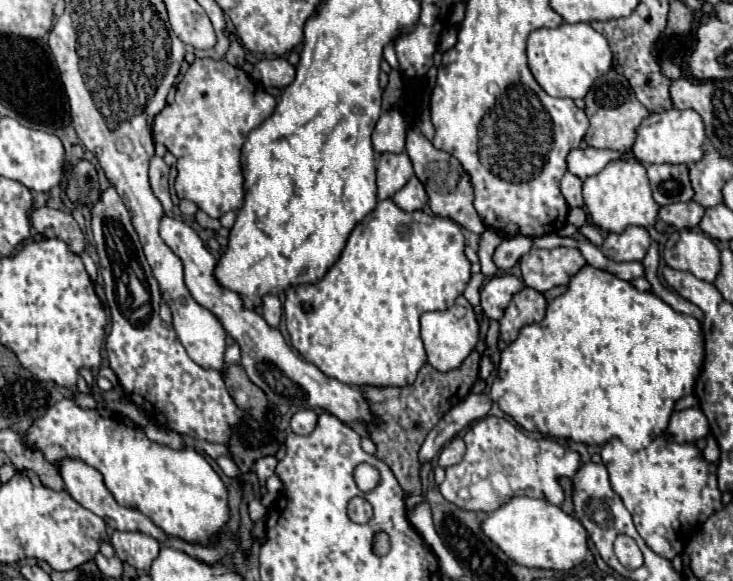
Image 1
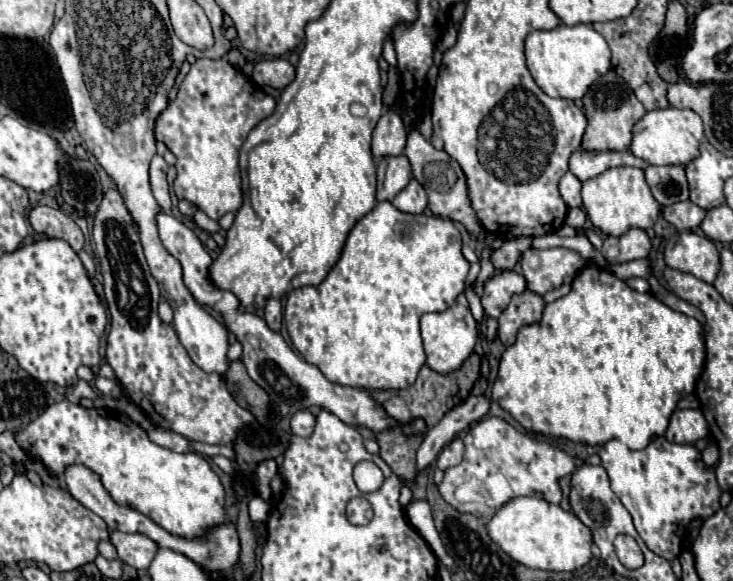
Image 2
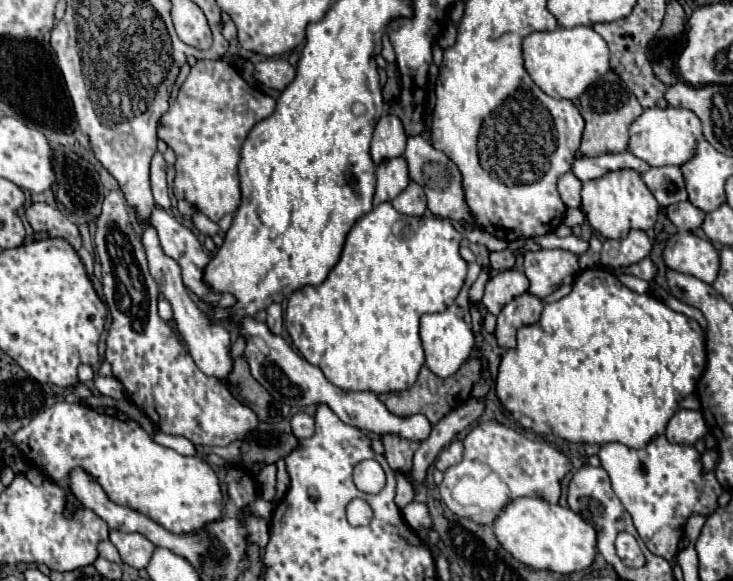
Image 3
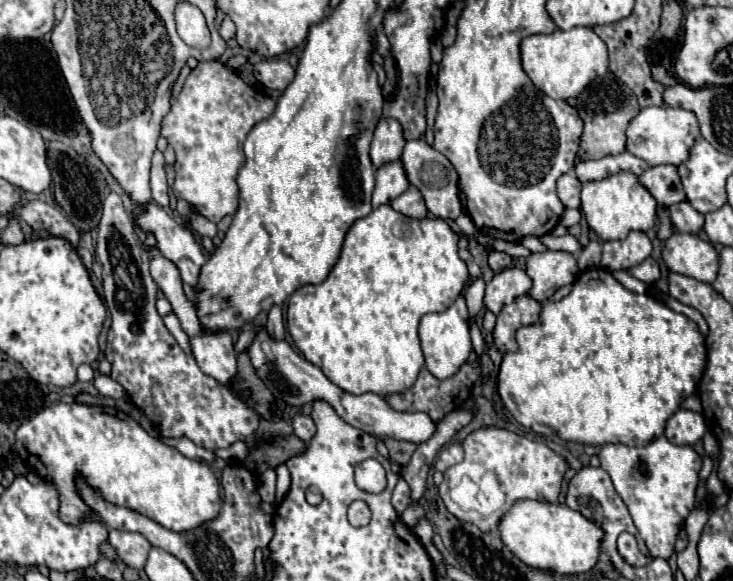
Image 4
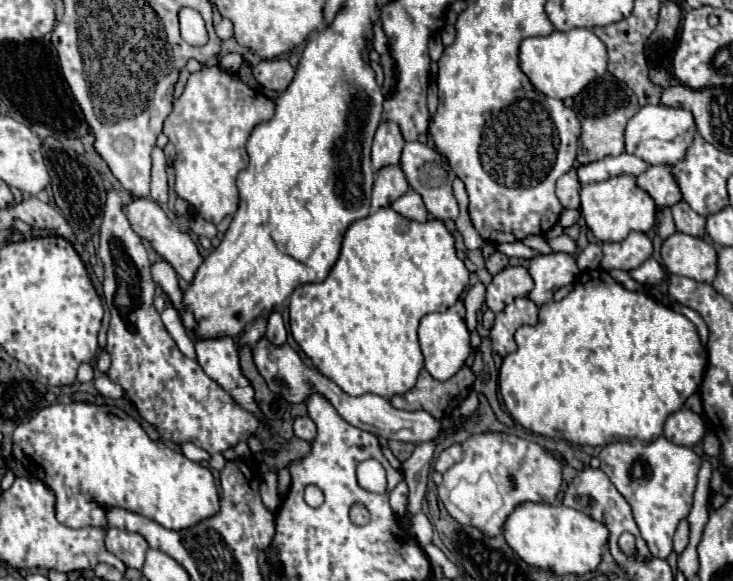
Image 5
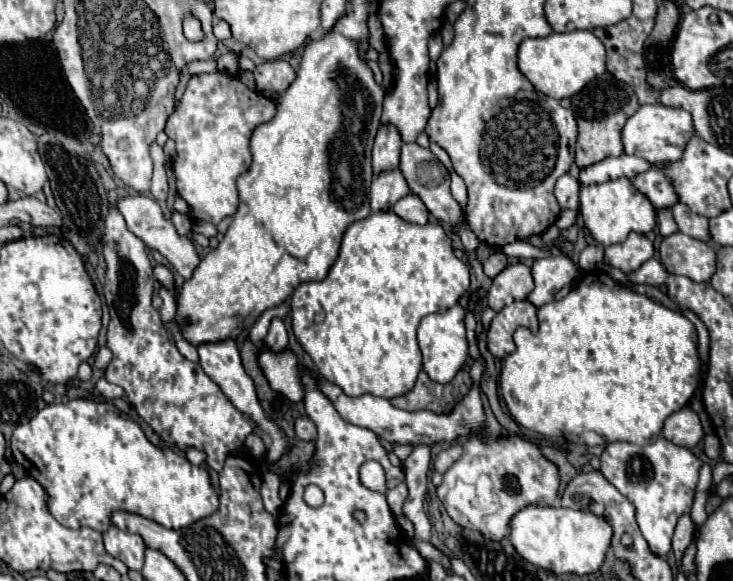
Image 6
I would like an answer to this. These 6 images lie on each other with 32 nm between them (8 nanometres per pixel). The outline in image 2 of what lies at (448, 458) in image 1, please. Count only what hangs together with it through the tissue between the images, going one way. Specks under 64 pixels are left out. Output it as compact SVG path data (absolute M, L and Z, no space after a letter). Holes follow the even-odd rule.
M454 438L448 446L442 448L442 452L440 452L438 460L436 460L436 466L438 466L440 470L446 470L446 468L450 468L450 466L460 464L462 456L464 456L464 442L462 442L460 438Z

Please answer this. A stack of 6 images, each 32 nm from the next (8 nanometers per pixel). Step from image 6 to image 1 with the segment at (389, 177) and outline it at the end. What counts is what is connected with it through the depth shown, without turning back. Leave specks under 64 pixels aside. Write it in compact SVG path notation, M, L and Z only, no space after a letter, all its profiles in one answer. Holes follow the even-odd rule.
M384 152L378 156L378 198L392 198L414 174L410 156L406 152Z

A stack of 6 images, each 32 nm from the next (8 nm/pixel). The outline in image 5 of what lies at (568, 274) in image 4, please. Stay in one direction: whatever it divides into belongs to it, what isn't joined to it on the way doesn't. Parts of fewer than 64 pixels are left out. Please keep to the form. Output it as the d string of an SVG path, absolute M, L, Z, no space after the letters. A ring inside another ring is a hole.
M550 252L550 254L534 256L530 260L528 274L534 280L534 288L528 294L528 298L534 300L538 306L542 306L544 302L552 300L552 294L558 288L572 284L580 276L580 270L572 254Z

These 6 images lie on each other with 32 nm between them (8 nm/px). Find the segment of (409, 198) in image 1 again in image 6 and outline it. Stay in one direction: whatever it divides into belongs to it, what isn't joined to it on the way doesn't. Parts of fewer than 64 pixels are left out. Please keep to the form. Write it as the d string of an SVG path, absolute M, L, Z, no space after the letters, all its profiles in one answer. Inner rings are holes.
M406 194L404 198L400 198L392 206L392 210L400 218L404 218L408 222L414 222L414 224L426 224L428 222L428 216L430 216L428 210L426 210L426 206L424 206L424 202L416 194Z

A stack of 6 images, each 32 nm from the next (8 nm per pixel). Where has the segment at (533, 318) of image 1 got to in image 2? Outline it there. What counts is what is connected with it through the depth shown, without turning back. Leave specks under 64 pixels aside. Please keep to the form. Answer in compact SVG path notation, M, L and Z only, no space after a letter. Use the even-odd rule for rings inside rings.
M528 288L522 294L512 296L512 302L498 318L498 340L506 346L514 344L520 326L540 322L544 306L546 306L544 298Z

